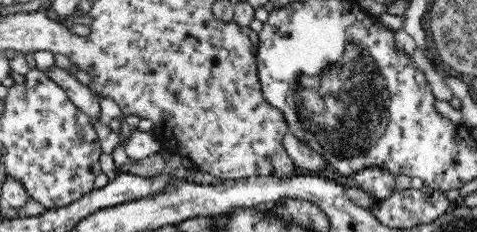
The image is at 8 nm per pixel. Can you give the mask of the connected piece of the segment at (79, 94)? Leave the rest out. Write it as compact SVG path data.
M50 67L50 69L44 69L44 74L66 90L66 94L73 101L74 106L86 113L92 123L101 121L99 97L93 93L89 86L82 84L74 77L72 69Z

